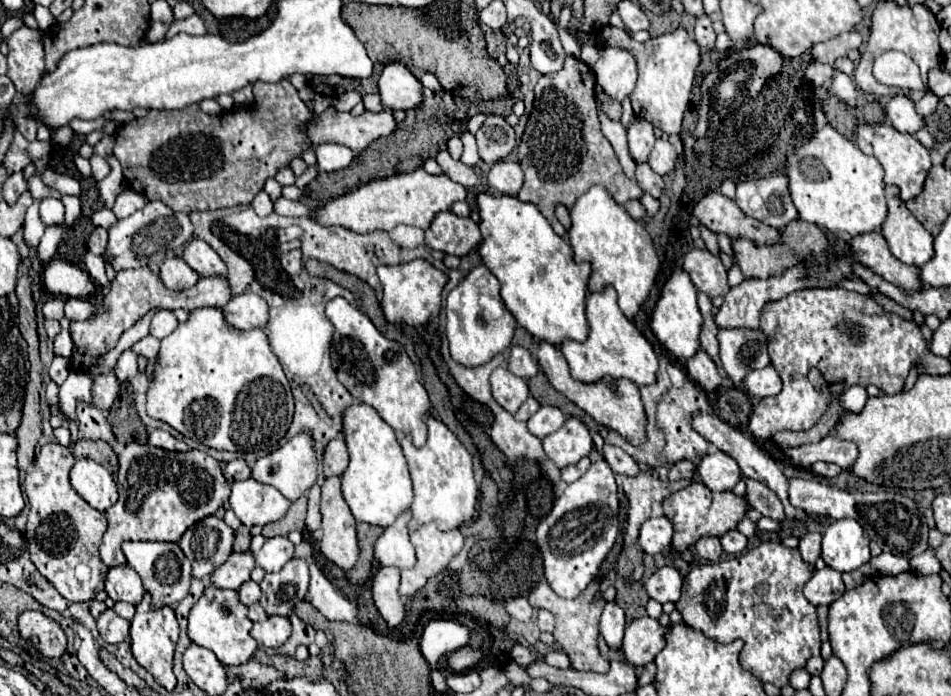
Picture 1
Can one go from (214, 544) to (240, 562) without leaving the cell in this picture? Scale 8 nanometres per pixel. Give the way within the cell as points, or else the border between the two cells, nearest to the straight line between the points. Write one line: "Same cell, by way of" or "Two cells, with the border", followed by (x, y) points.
Two cells, with the border (208, 580), (210, 576), (219, 567), (221, 567), (221, 565), (223, 565), (225, 561), (227, 561), (229, 555), (233, 552)

